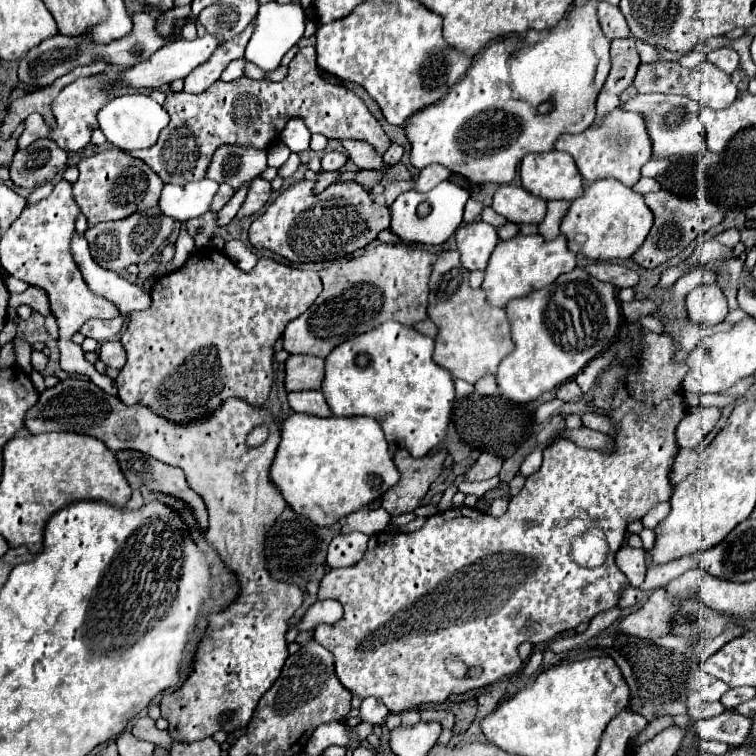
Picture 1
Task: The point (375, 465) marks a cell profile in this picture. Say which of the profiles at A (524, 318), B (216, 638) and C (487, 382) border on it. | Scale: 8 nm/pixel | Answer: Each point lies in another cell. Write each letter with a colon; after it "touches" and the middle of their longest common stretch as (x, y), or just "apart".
A: apart
B: touches (269, 469)
C: apart

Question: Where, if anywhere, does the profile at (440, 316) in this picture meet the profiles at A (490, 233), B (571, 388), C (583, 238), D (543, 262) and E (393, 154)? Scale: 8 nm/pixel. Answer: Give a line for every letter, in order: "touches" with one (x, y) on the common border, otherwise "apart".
A: touches (460, 261)
B: apart
C: apart
D: touches (489, 301)
E: apart

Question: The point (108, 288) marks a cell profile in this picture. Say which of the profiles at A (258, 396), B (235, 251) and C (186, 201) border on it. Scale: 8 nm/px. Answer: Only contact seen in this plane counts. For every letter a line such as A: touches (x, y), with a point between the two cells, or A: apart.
A: touches (146, 308)
B: apart
C: apart

